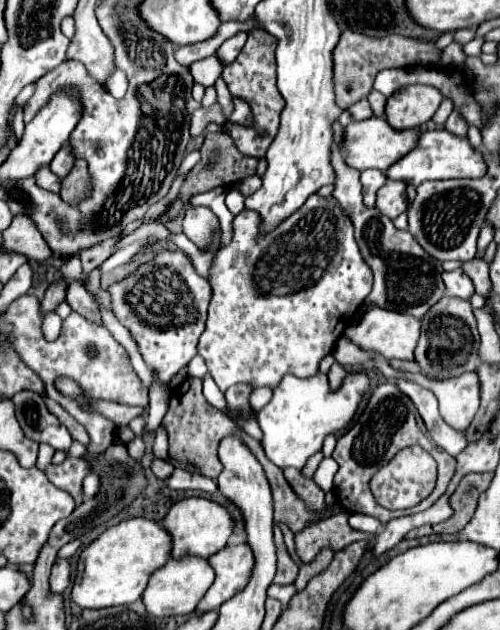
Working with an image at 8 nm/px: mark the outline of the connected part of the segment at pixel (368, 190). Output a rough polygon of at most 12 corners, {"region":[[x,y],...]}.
{"region":[[363,171],[363,203],[375,207],[375,195],[387,183],[385,173]]}

